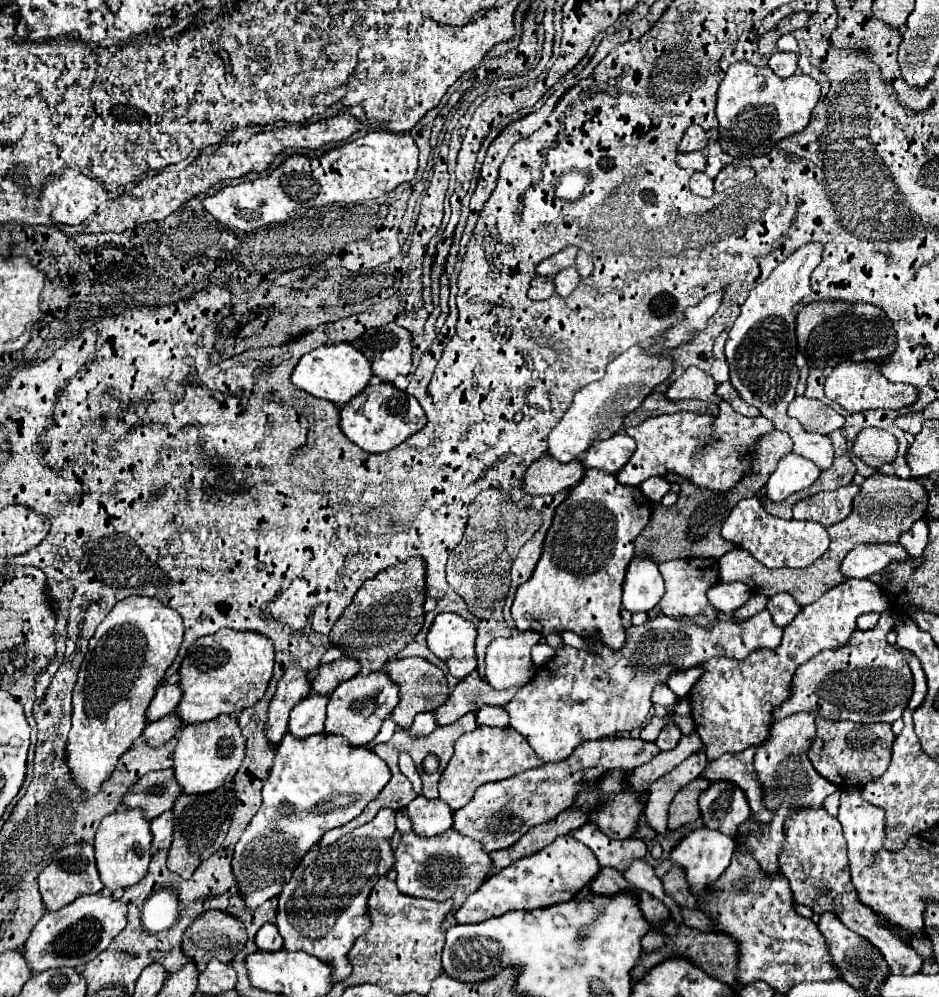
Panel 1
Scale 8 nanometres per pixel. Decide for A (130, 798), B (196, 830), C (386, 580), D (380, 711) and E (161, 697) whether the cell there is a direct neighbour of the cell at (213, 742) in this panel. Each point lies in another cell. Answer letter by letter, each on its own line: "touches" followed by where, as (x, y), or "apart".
A: touches (176, 780)
B: touches (204, 792)
C: apart
D: apart
E: apart

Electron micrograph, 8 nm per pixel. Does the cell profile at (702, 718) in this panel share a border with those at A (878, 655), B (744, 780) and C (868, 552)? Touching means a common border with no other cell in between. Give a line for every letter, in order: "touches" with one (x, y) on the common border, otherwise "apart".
A: touches (803, 663)
B: touches (732, 752)
C: touches (857, 577)

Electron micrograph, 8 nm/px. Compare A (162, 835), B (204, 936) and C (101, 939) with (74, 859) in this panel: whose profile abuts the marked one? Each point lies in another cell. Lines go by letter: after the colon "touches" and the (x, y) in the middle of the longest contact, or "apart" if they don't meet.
A: apart
B: apart
C: touches (74, 900)

